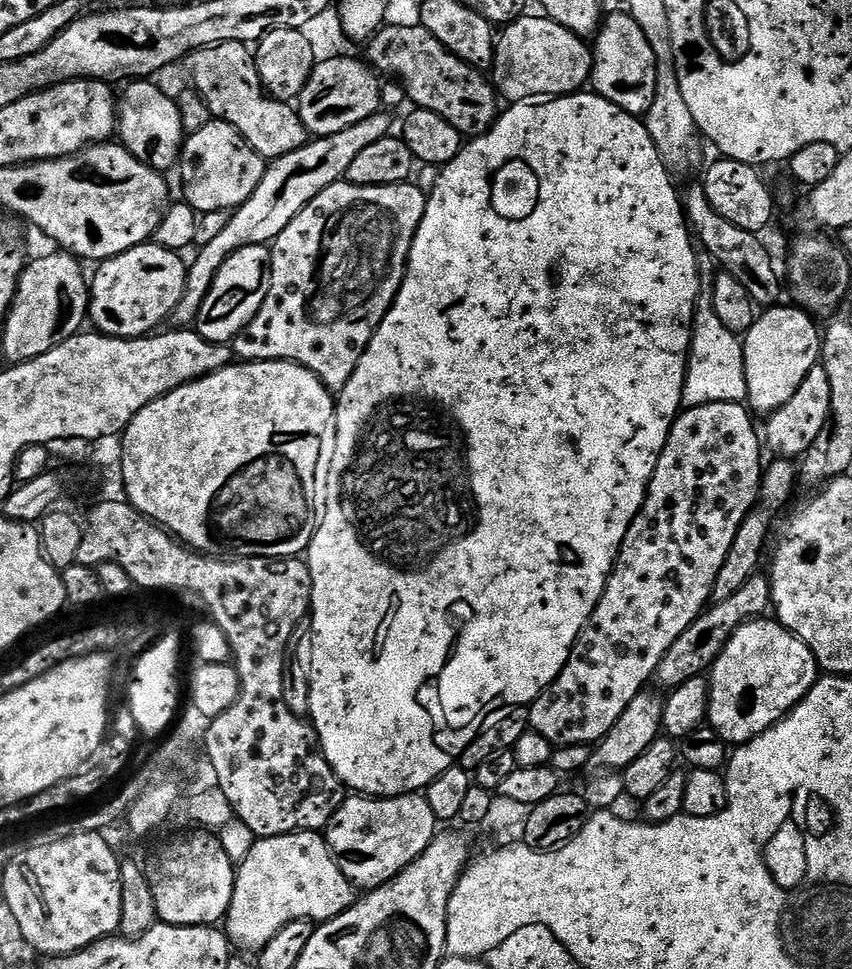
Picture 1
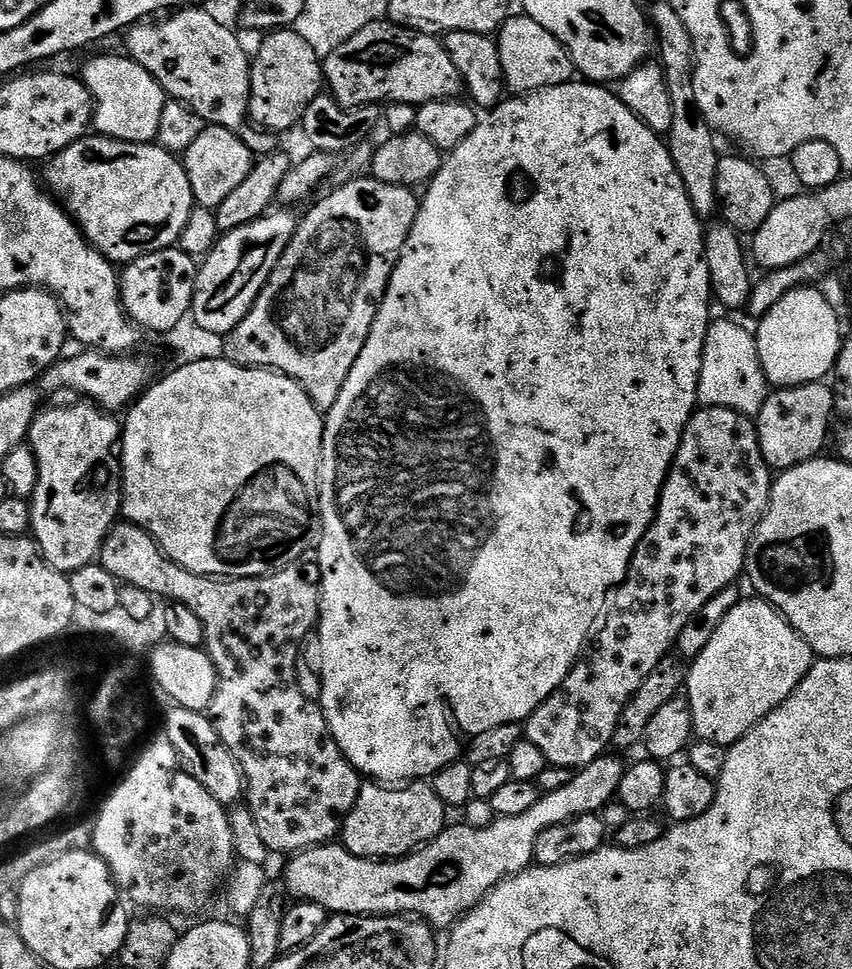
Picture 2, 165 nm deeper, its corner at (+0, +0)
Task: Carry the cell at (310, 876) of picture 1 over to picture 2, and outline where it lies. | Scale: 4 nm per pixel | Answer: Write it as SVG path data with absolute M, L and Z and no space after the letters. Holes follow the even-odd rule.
M605 754L586 767L579 769L562 786L553 792L544 792L526 814L517 816L502 816L496 818L492 824L485 828L472 828L463 822L457 823L457 828L445 827L433 840L411 851L407 856L399 858L369 858L356 856L350 849L340 842L317 844L314 848L306 848L295 853L288 864L288 869L282 877L289 897L300 900L313 900L321 904L329 914L343 914L346 916L363 916L375 914L377 916L394 916L397 914L411 914L427 922L433 929L451 929L465 914L472 911L491 888L496 887L501 880L523 872L533 863L536 855L538 834L550 826L556 826L575 816L587 812L599 813L619 793L620 783L624 777L625 761L620 761L616 754Z

